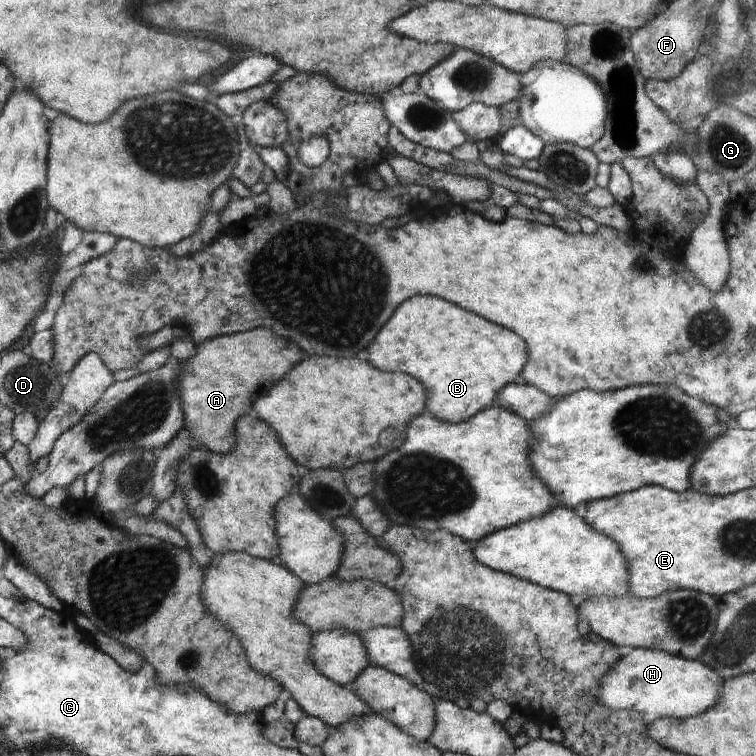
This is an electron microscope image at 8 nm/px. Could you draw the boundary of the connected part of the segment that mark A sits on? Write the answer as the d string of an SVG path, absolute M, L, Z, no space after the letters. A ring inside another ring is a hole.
M255 328L214 337L197 346L197 353L184 361L185 372L181 375L181 396L183 400L183 413L185 416L184 429L188 429L196 443L216 453L232 453L237 446L236 424L239 419L252 412L255 401L266 394L266 390L288 375L304 356L303 350L292 341L281 337L267 328Z

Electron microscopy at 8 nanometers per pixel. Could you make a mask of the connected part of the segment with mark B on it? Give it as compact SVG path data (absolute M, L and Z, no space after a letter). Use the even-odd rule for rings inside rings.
M416 296L412 302L404 302L404 306L396 310L396 318L392 318L388 326L383 326L378 336L376 342L368 346L368 360L374 366L380 366L380 370L406 372L414 378L420 378L420 382L432 390L432 404L428 404L427 414L449 423L468 421L495 405L497 397L506 386L521 381L521 373L528 362L526 342L518 334L488 322L482 316L462 310L456 304L432 296Z

